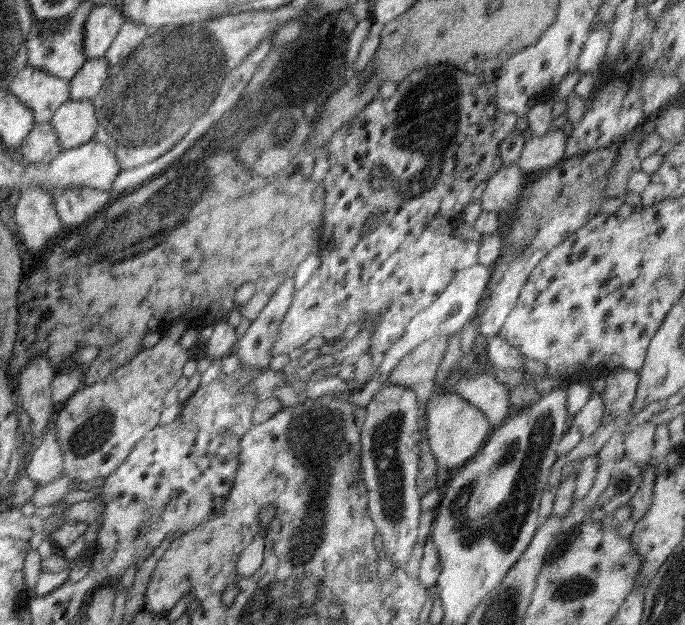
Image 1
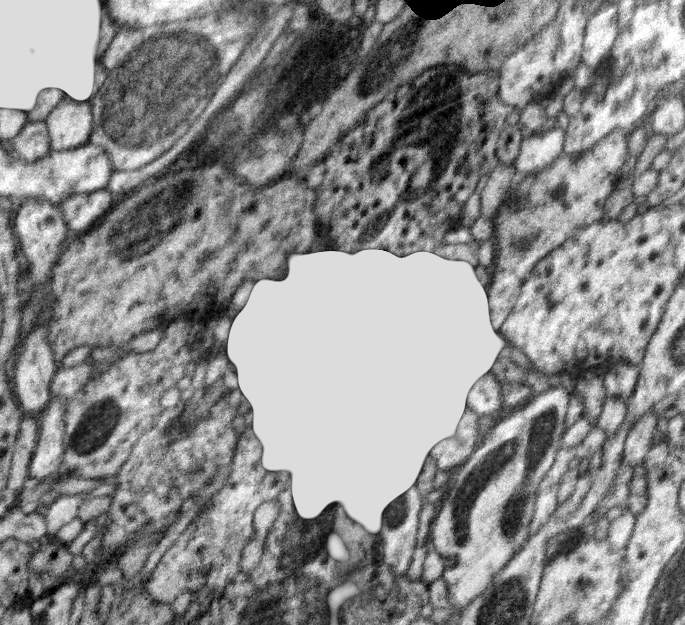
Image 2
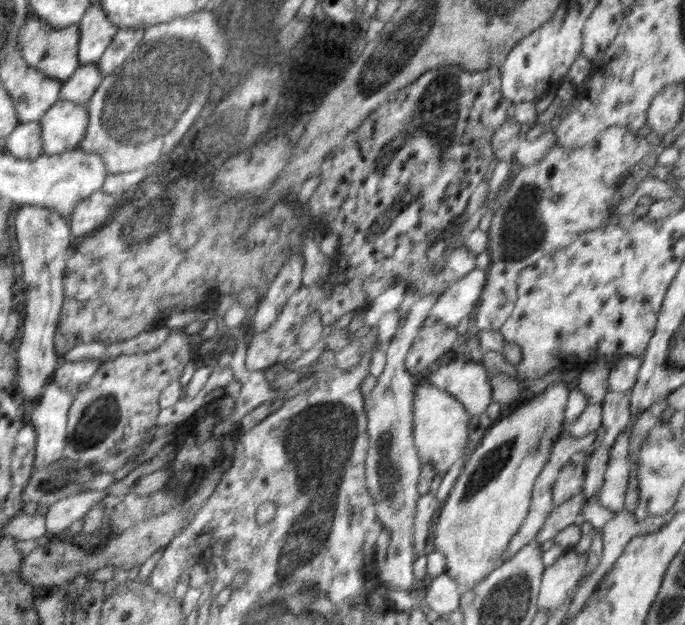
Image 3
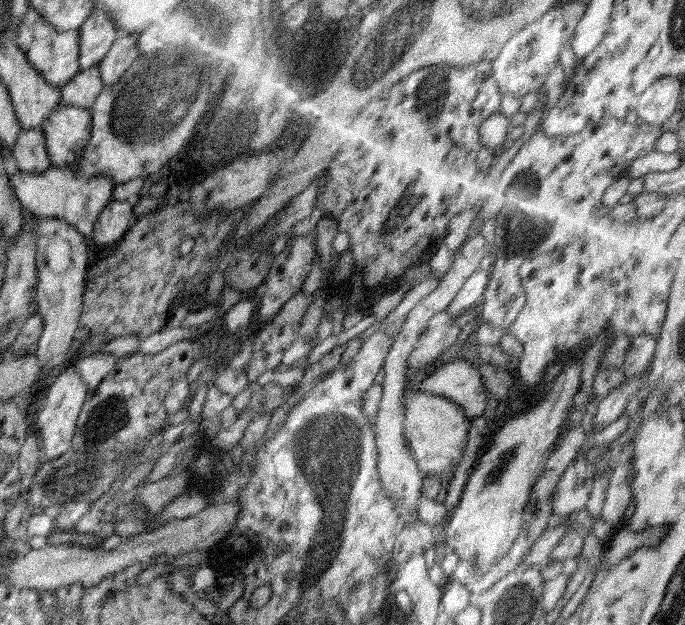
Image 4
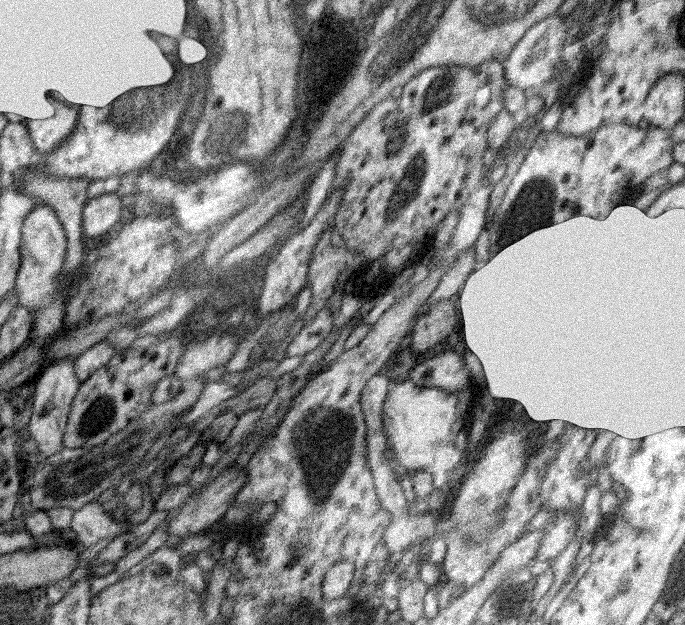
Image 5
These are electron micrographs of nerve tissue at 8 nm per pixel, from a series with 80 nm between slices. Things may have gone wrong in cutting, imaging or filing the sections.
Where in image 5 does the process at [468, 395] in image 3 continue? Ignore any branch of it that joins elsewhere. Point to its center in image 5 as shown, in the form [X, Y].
[445, 371]

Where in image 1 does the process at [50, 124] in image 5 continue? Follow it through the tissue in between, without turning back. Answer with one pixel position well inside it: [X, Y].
[75, 123]

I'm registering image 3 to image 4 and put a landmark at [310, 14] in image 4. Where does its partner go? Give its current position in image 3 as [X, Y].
[319, 16]

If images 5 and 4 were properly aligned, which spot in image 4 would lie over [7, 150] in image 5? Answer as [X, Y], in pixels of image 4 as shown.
[20, 159]

